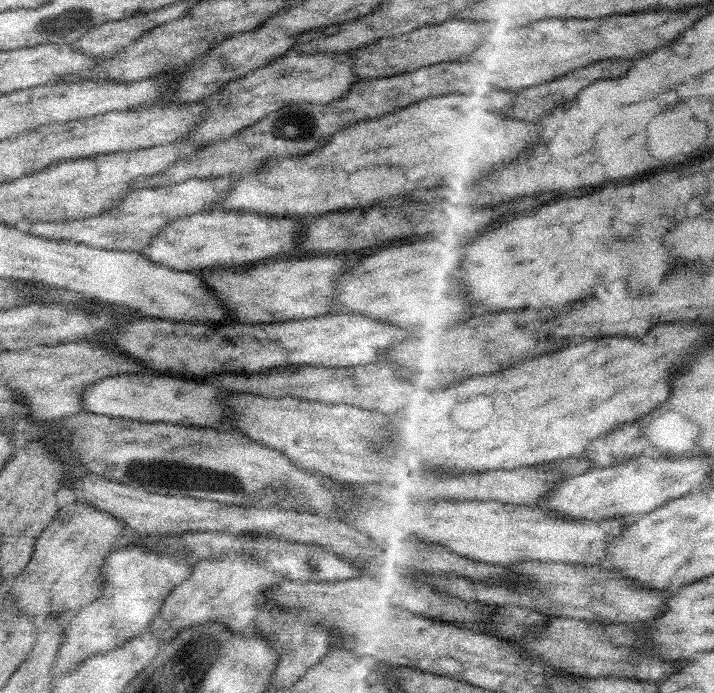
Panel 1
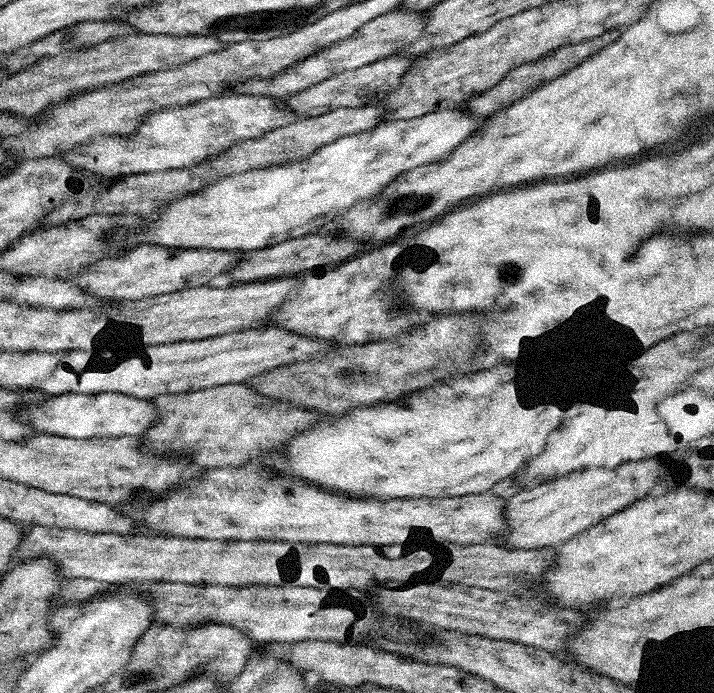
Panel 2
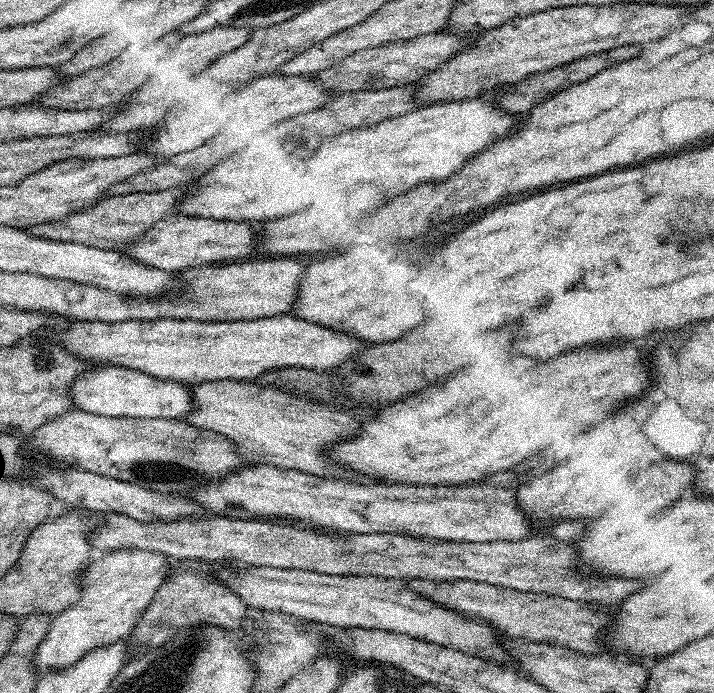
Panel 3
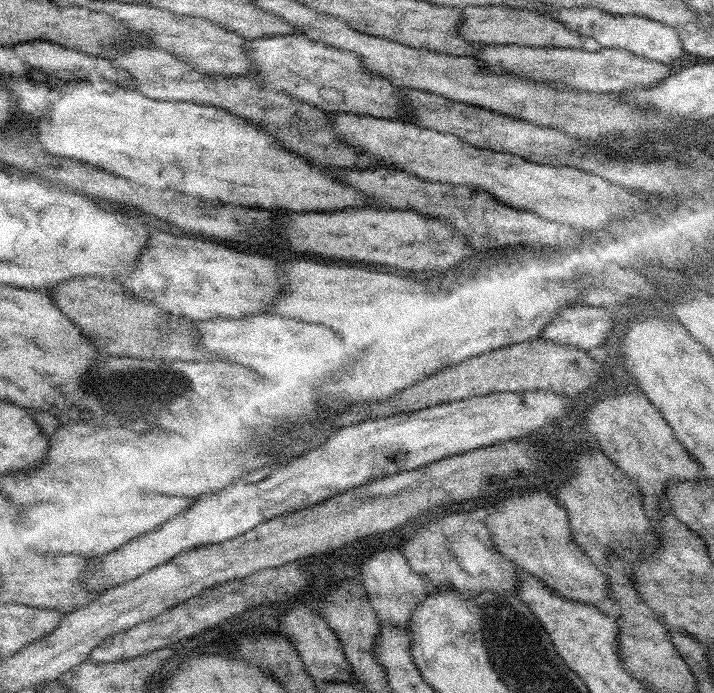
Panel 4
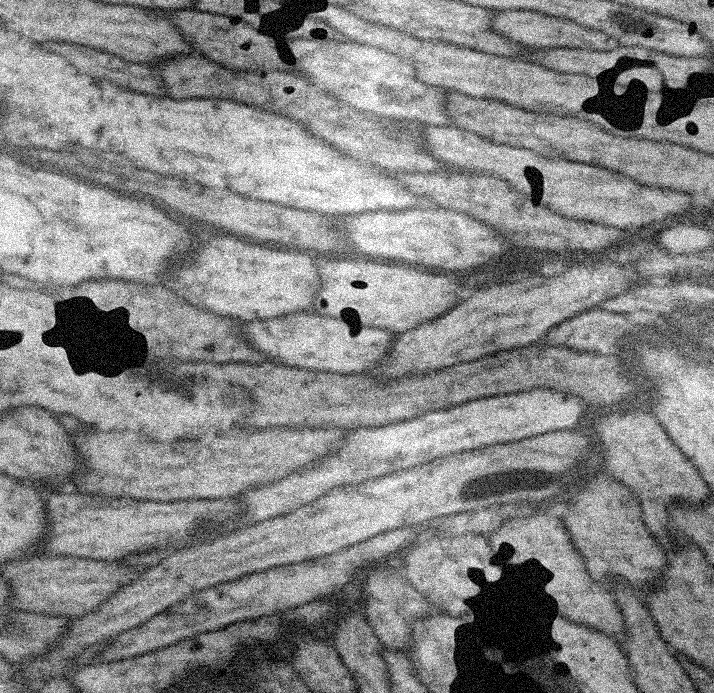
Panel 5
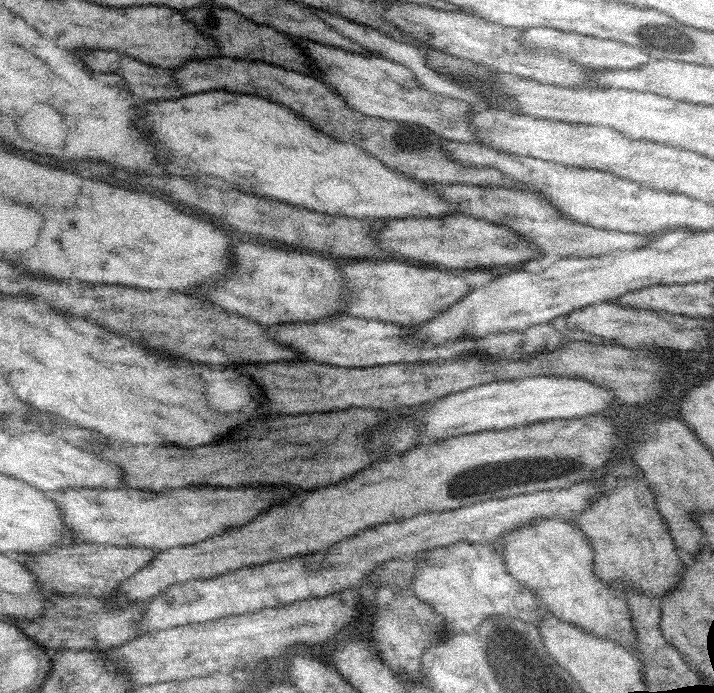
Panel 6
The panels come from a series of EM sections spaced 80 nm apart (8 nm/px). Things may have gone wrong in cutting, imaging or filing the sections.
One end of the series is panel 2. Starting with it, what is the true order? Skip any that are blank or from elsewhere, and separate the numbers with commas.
2, 3, 1, 6, 5, 4

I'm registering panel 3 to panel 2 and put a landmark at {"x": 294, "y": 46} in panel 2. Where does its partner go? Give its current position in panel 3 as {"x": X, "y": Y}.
{"x": 296, "y": 30}

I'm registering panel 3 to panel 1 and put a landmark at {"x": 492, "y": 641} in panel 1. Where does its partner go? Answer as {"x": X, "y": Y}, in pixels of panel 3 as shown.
{"x": 498, "y": 618}

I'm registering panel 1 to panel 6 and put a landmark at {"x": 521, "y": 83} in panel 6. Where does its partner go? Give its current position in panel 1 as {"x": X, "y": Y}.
{"x": 201, "y": 60}

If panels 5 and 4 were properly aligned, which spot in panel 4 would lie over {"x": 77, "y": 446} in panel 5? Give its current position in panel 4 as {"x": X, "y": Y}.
{"x": 67, "y": 451}

